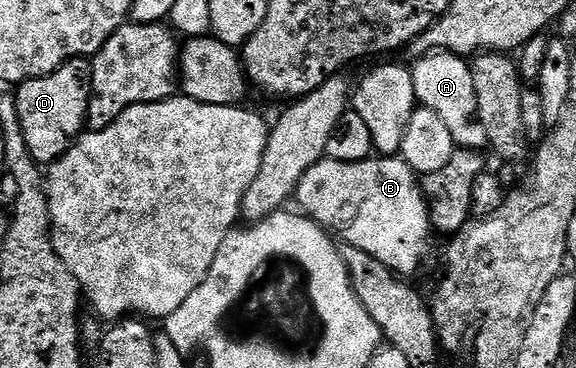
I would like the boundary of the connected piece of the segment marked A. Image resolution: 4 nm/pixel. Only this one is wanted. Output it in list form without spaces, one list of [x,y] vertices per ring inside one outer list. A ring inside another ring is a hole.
[[[433,52],[415,59],[416,66],[411,67],[414,80],[416,101],[423,109],[438,112],[438,117],[446,124],[450,136],[454,136],[457,147],[461,150],[483,151],[488,146],[486,128],[482,128],[482,120],[478,116],[478,95],[474,93],[474,76],[467,57],[447,52]]]

